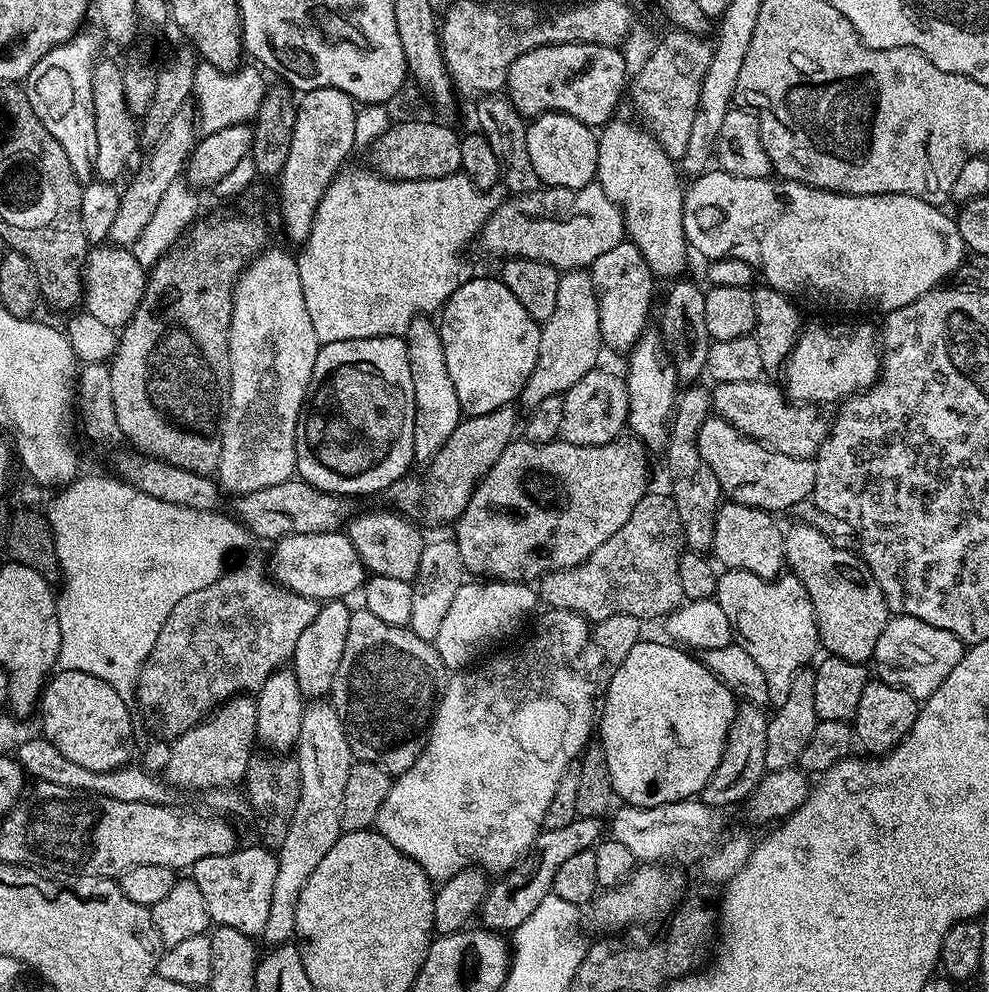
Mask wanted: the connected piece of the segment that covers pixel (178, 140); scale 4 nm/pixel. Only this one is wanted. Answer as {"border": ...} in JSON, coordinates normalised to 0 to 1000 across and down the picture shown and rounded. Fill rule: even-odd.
{"border":[[[193,104],[184,106],[176,115],[175,121],[171,122],[167,134],[160,139],[160,143],[149,154],[150,159],[146,166],[132,174],[133,182],[129,191],[121,194],[121,207],[119,208],[119,220],[115,220],[113,229],[112,245],[117,248],[133,248],[133,245],[145,239],[149,225],[162,205],[162,201],[168,195],[172,185],[178,183],[184,176],[189,166],[190,158],[193,157],[200,139],[200,128],[197,108]]]}

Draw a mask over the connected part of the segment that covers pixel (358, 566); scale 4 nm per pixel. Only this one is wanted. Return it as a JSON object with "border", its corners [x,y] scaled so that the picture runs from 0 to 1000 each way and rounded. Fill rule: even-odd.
{"border":[[[351,535],[293,538],[278,545],[273,577],[284,593],[321,607],[348,605],[365,596],[370,588],[368,568],[354,546]]]}

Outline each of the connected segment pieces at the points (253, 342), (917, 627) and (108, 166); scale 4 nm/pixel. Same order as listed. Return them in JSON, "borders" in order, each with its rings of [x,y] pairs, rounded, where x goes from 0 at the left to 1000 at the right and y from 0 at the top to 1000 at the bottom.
{"borders":[[[[274,250],[264,254],[257,263],[252,265],[251,270],[240,278],[239,291],[235,293],[235,320],[231,334],[235,384],[231,390],[231,402],[222,429],[220,487],[228,497],[236,496],[236,501],[239,502],[253,498],[257,494],[265,494],[269,490],[281,490],[281,486],[289,486],[299,480],[299,431],[303,428],[303,420],[313,398],[311,386],[317,373],[317,361],[322,361],[322,353],[325,348],[324,342],[317,337],[317,328],[313,326],[313,316],[309,314],[309,300],[305,300],[305,284],[301,276],[299,258],[296,255],[286,254],[283,250]]],[[[902,621],[888,643],[888,651],[884,651],[881,668],[886,669],[885,680],[889,684],[905,690],[919,698],[927,708],[933,708],[952,692],[952,688],[957,688],[961,675],[969,671],[976,656],[975,646],[961,639],[961,635],[948,635],[948,631],[940,631],[940,627],[928,623]]],[[[98,59],[93,70],[95,87],[95,131],[99,131],[99,159],[96,176],[105,183],[120,182],[125,172],[130,172],[129,164],[140,149],[140,125],[127,107],[124,68],[120,69],[113,60]]]]}

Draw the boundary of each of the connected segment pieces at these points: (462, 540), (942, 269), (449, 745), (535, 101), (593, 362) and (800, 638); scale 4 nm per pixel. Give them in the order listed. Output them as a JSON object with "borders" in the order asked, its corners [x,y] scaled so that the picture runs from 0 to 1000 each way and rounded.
{"borders":[[[[624,442],[609,450],[584,450],[570,443],[555,448],[538,448],[532,443],[519,444],[508,462],[481,489],[471,514],[459,526],[459,543],[467,558],[470,578],[502,587],[542,587],[554,577],[584,571],[613,542],[625,538],[641,518],[641,510],[656,495],[655,460],[642,442]]],[[[717,171],[703,178],[695,186],[692,195],[692,239],[696,241],[701,255],[709,254],[716,262],[749,262],[749,267],[766,273],[772,277],[771,285],[779,290],[786,290],[799,299],[814,298],[817,302],[837,305],[841,310],[854,310],[861,315],[865,310],[887,310],[890,317],[897,317],[932,300],[932,296],[951,289],[958,278],[966,279],[971,267],[977,261],[977,251],[973,244],[973,236],[969,236],[969,228],[962,217],[954,215],[953,209],[932,204],[932,200],[924,200],[920,196],[876,196],[875,198],[856,198],[850,194],[836,194],[830,190],[820,190],[818,185],[808,185],[792,179],[746,179],[742,175],[734,175],[727,171]]],[[[550,615],[545,618],[546,626],[538,633],[538,649],[530,649],[523,657],[510,657],[507,661],[502,661],[498,665],[490,664],[486,673],[482,671],[474,672],[472,675],[465,675],[461,681],[452,686],[449,691],[449,699],[445,701],[445,709],[441,712],[441,721],[437,723],[437,728],[429,747],[429,755],[425,758],[425,763],[421,765],[421,770],[415,772],[415,776],[403,779],[396,787],[396,794],[392,798],[390,808],[380,822],[378,832],[379,838],[394,849],[406,861],[411,861],[432,881],[433,886],[438,889],[448,889],[455,886],[459,881],[463,881],[468,875],[478,873],[488,877],[490,880],[509,881],[518,875],[531,861],[538,856],[538,851],[551,834],[555,826],[555,817],[560,806],[560,798],[564,793],[564,788],[568,785],[568,780],[577,769],[583,768],[584,763],[590,755],[596,753],[598,744],[601,742],[601,723],[605,714],[599,711],[599,694],[595,691],[595,681],[590,678],[590,652],[597,649],[597,629],[583,617],[572,617],[569,615]]],[[[553,44],[547,48],[537,48],[516,67],[512,96],[531,119],[541,119],[549,113],[567,113],[584,119],[584,123],[594,125],[600,131],[606,130],[624,116],[627,96],[633,93],[629,53],[627,48],[608,44]]],[[[590,272],[571,273],[564,284],[560,314],[556,321],[547,326],[544,361],[532,389],[526,394],[525,408],[527,406],[527,410],[534,414],[551,401],[571,397],[576,389],[604,370],[607,355],[609,344],[605,329],[604,296],[598,277]]],[[[738,573],[725,580],[722,603],[738,626],[742,647],[750,651],[750,655],[762,663],[770,679],[775,679],[777,710],[782,715],[791,713],[803,683],[810,673],[826,664],[825,656],[828,658],[831,653],[823,611],[819,599],[815,599],[815,591],[800,579],[776,585],[749,573]]]]}

